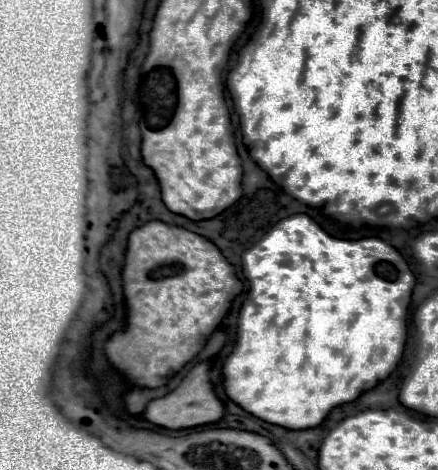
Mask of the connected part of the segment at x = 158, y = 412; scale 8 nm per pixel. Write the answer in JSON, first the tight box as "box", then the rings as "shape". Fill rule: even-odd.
{"box":[143,363,223,431],"shape":[[[197,363],[175,391],[171,391],[169,395],[165,395],[161,399],[153,399],[147,405],[143,417],[153,425],[159,425],[159,427],[165,427],[165,429],[173,429],[173,431],[191,429],[191,427],[199,427],[199,425],[207,425],[207,423],[219,421],[221,415],[223,415],[223,403],[213,393],[207,373],[209,373],[209,365],[207,363]]]}

